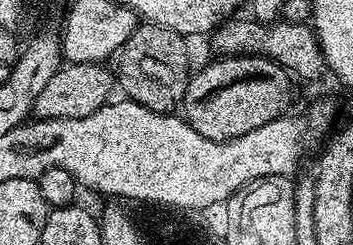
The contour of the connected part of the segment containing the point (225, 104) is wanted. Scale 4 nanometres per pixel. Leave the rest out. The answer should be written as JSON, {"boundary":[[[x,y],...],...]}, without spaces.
{"boundary":[[[221,56],[218,62],[209,62],[201,71],[194,73],[187,84],[183,117],[199,136],[207,136],[207,140],[226,142],[235,140],[247,132],[255,132],[255,128],[263,128],[271,120],[282,117],[289,106],[289,93],[293,86],[289,83],[290,71],[280,62],[273,61],[268,56]]]}

